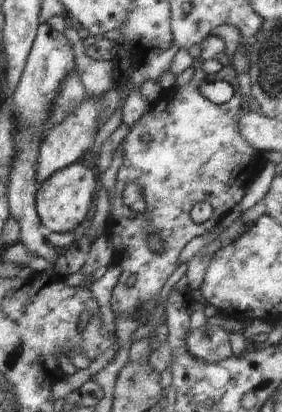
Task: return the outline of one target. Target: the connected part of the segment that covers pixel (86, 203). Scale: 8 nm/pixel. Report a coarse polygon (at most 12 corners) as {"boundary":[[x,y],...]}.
{"boundary":[[76,161],[36,191],[46,233],[76,231],[97,186]]}

